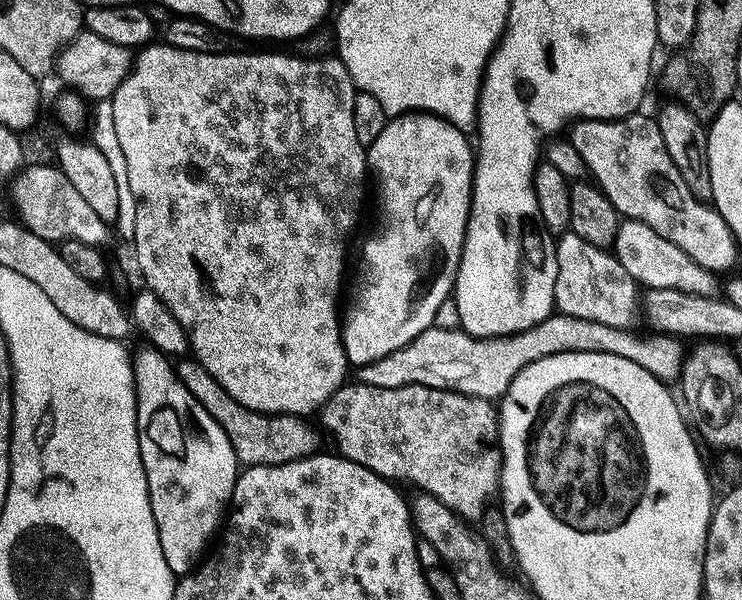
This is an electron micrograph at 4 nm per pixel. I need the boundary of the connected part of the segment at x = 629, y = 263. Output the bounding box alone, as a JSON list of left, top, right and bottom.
[614,219,717,297]

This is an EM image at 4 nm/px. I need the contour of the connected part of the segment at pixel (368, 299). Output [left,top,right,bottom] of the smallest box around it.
[342,114,476,369]

